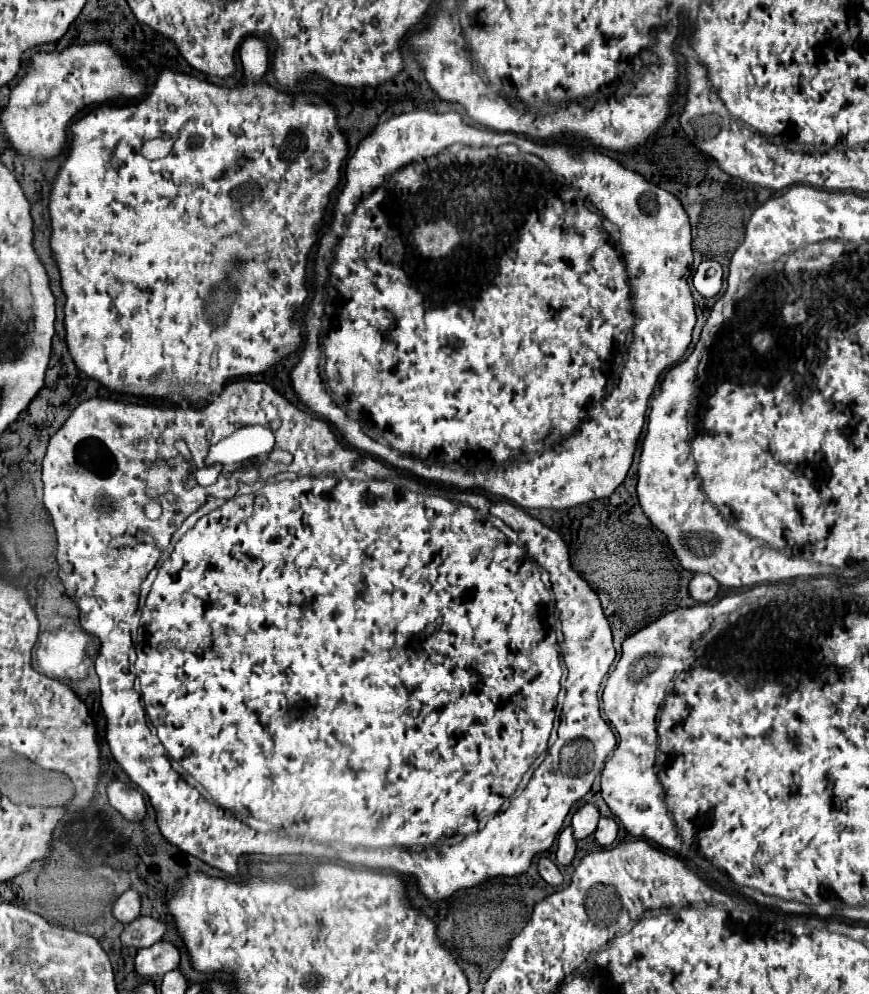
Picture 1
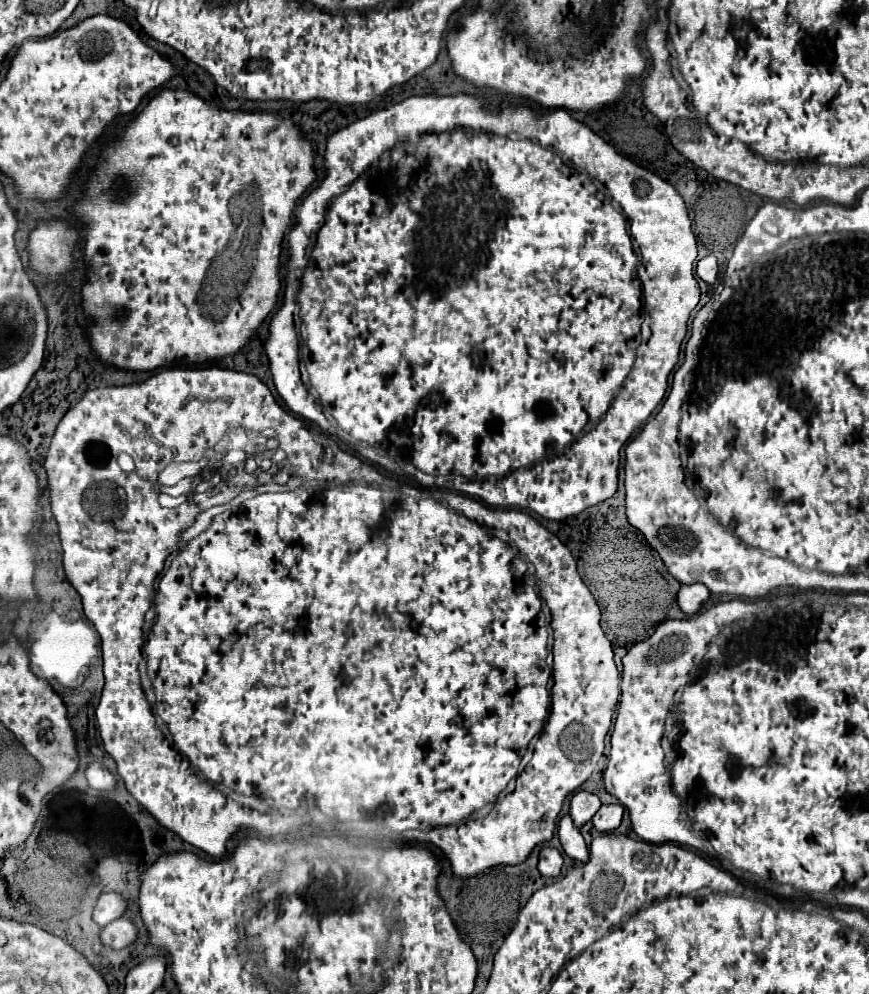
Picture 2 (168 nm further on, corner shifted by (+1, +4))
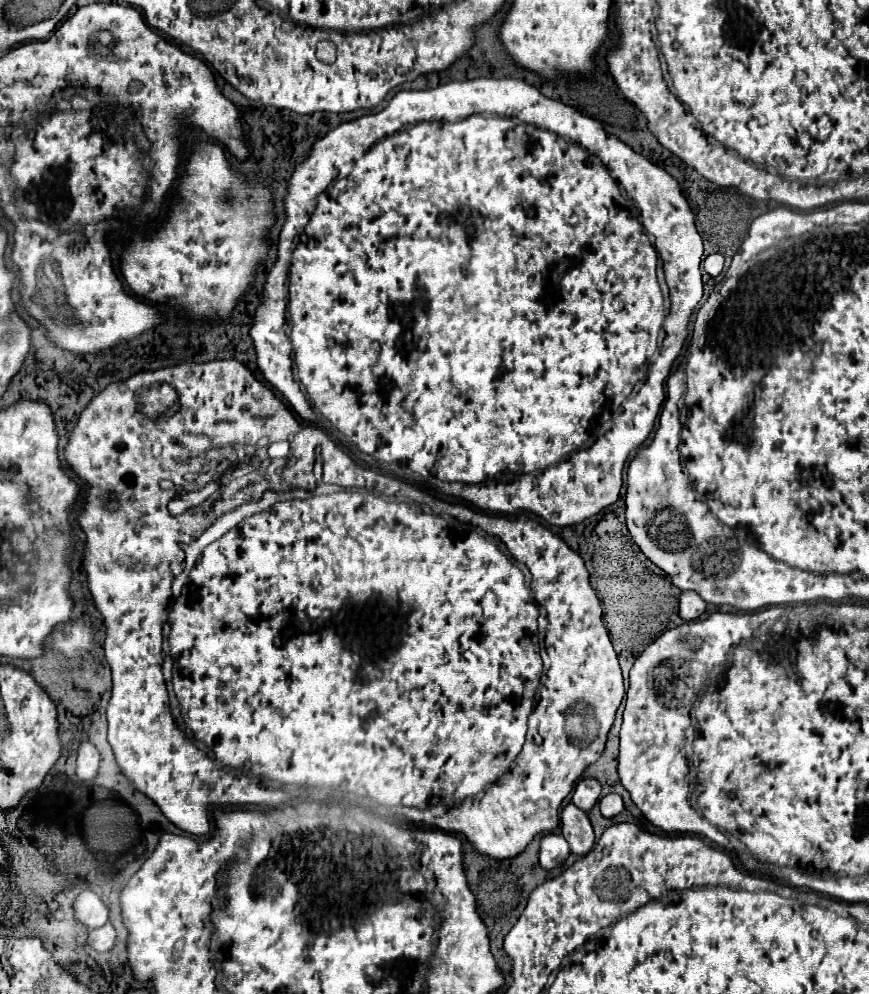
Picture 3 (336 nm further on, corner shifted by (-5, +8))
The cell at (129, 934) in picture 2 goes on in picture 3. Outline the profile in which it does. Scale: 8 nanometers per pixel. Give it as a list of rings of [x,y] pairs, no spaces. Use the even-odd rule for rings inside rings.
[[[106,922],[102,928],[96,928],[96,930],[90,930],[88,932],[88,946],[94,948],[96,952],[108,952],[114,942],[116,942],[116,932],[112,928],[110,922]]]

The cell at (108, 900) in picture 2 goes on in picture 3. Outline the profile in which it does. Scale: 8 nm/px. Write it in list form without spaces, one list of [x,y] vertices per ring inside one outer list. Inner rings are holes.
[[[84,890],[74,900],[74,918],[86,928],[100,928],[108,920],[106,904],[90,890]]]

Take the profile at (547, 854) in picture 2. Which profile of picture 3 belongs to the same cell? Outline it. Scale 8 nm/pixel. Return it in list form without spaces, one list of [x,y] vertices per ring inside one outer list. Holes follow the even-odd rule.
[[[546,834],[540,840],[540,864],[546,870],[558,868],[570,854],[568,842],[560,834]]]

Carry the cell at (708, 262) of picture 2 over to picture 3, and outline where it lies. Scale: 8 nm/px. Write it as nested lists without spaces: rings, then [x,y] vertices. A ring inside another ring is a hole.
[[[710,254],[706,256],[704,260],[704,270],[710,274],[710,276],[718,276],[722,272],[722,266],[724,266],[724,256],[722,254]]]

